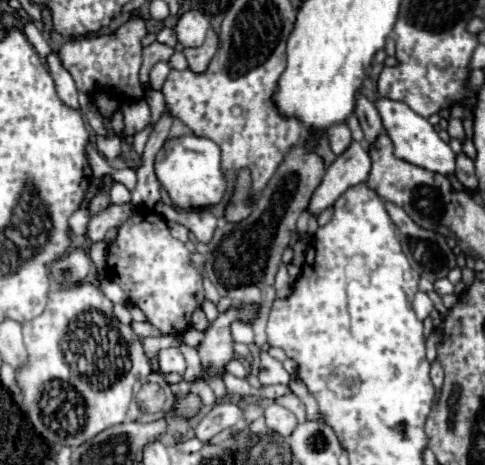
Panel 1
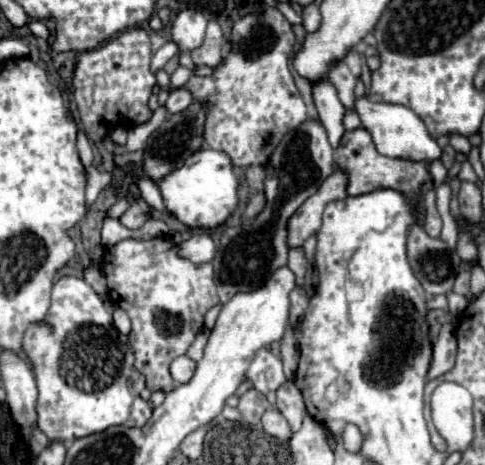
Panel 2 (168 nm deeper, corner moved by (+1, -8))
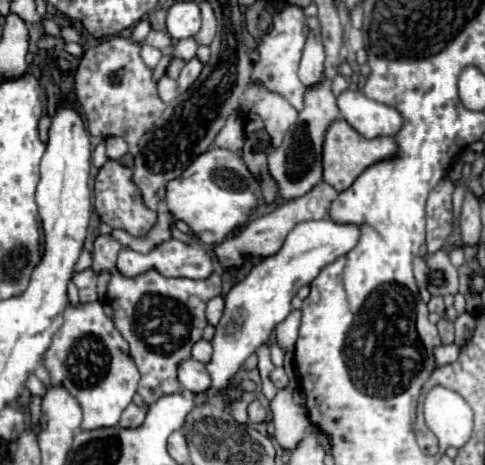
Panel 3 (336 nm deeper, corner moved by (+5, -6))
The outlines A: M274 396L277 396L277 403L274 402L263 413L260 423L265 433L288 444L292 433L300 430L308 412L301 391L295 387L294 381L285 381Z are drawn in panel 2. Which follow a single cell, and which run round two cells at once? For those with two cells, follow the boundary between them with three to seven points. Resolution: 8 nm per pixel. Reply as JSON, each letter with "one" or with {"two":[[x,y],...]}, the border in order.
{"A":{"two":[[274,405],[288,423],[292,432]]}}

